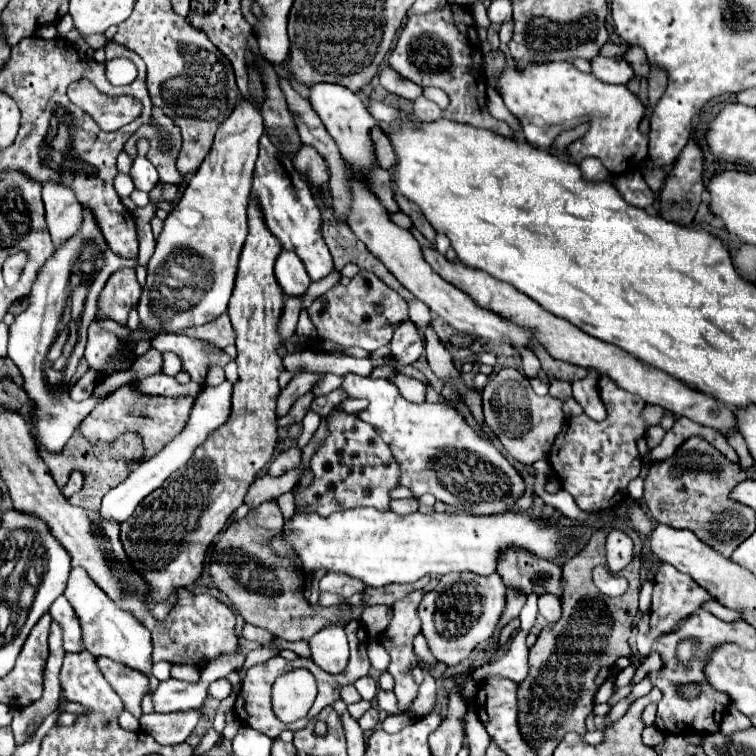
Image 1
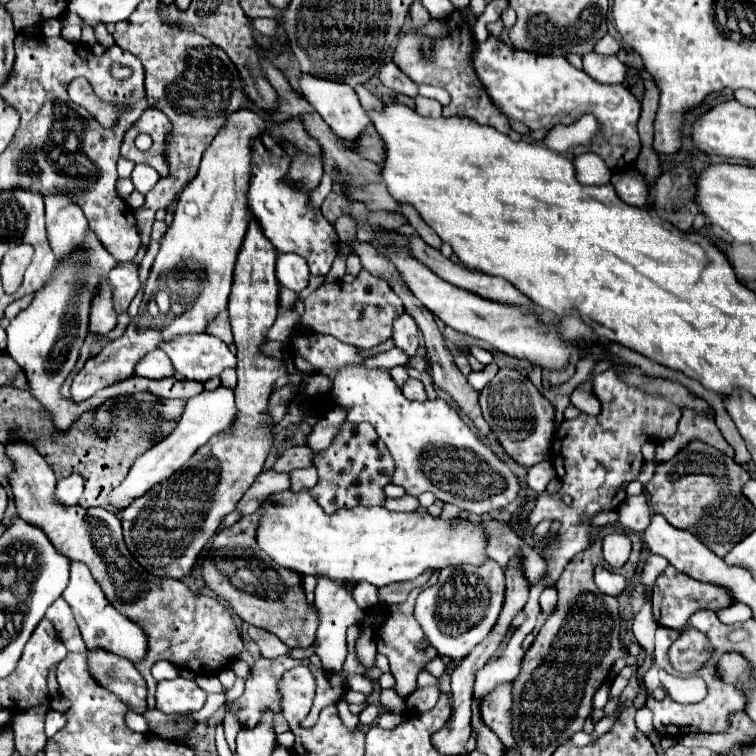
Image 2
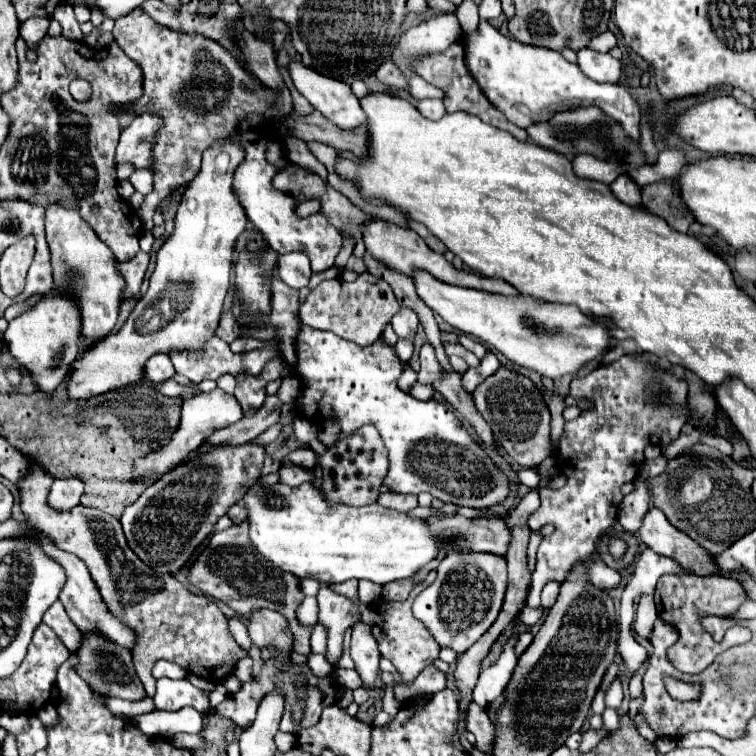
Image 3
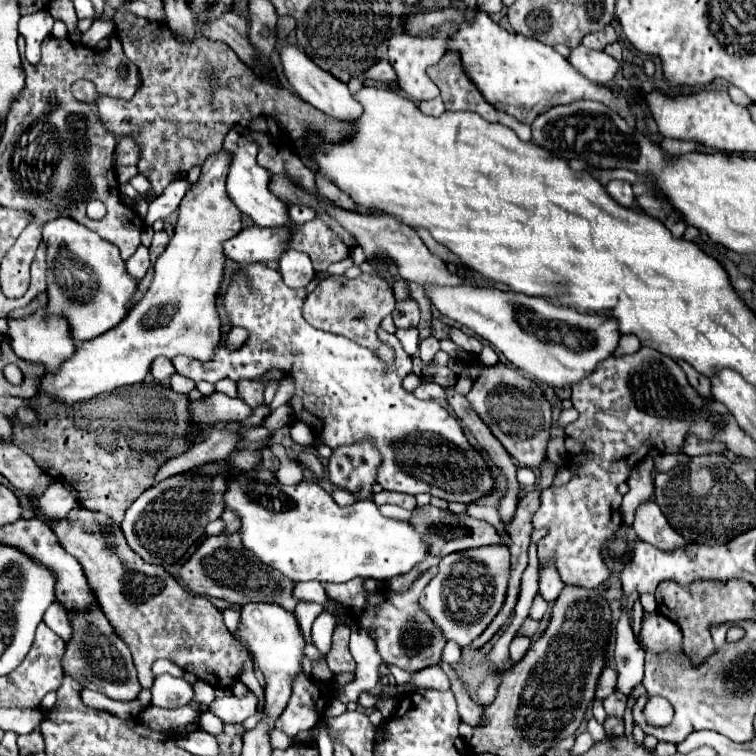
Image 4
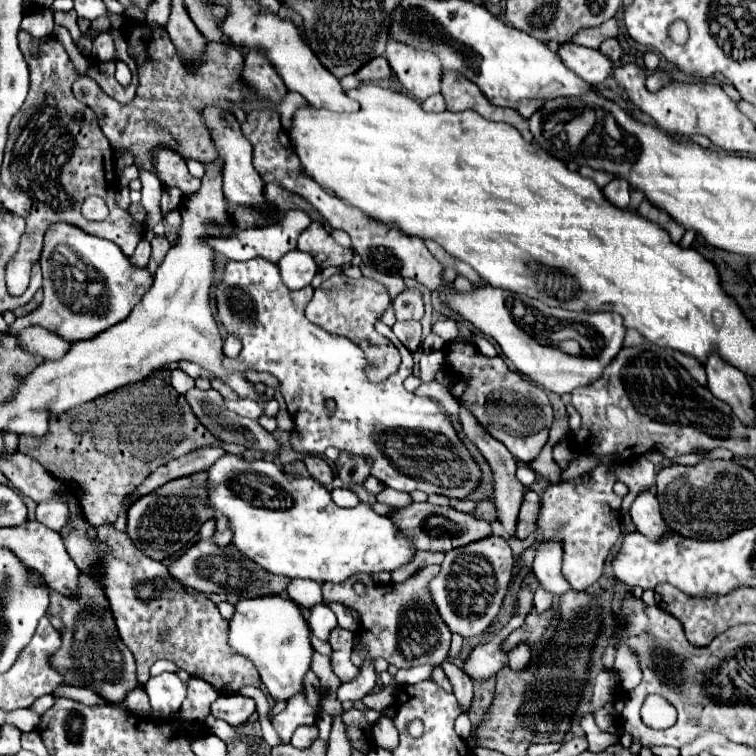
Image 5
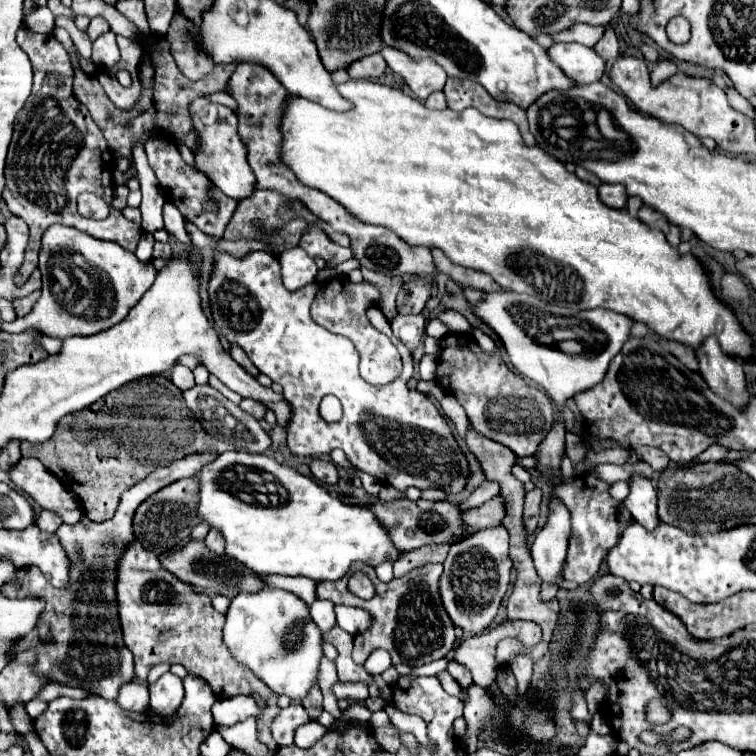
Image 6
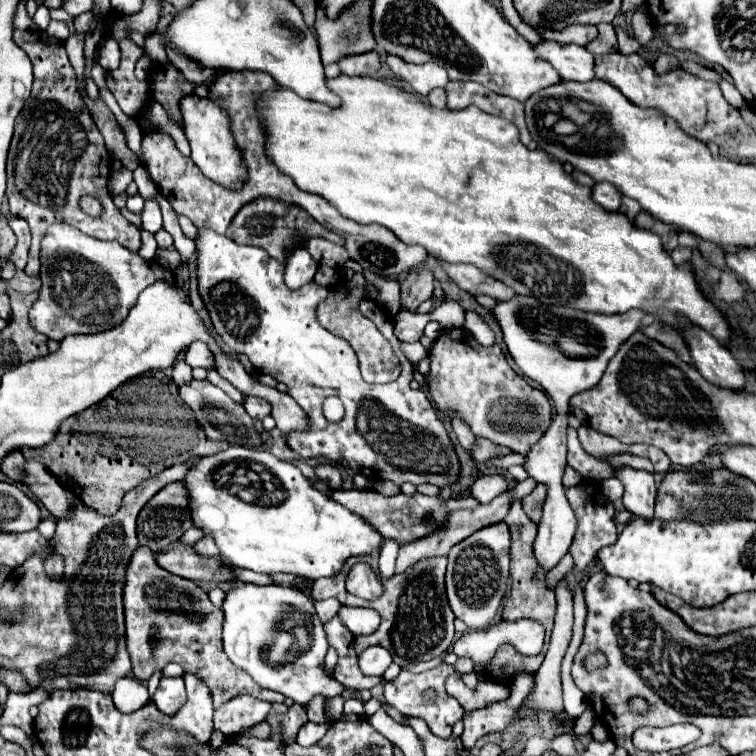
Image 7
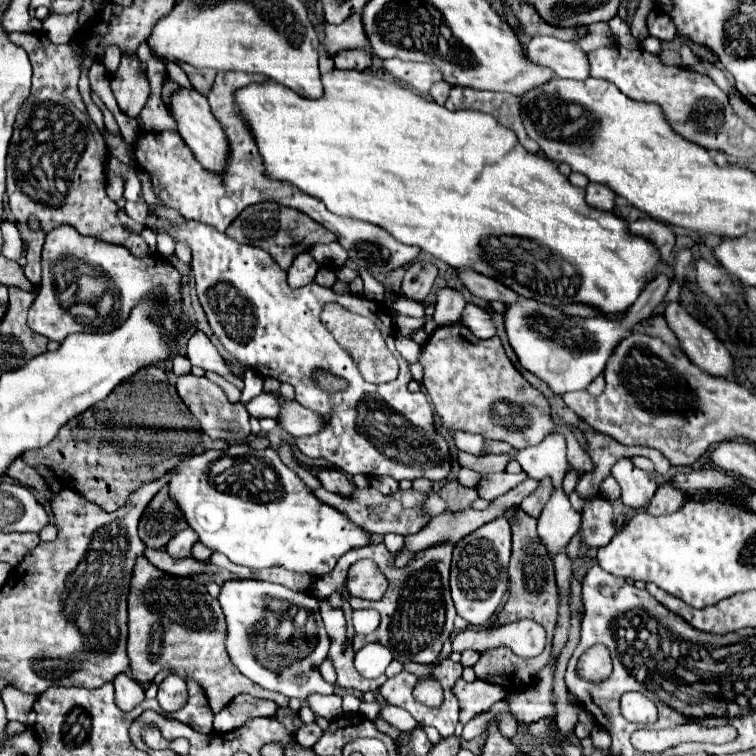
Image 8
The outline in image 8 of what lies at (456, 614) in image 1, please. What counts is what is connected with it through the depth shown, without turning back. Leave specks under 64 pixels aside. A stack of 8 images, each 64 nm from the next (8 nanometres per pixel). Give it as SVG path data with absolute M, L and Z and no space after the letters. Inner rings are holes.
M502 516L474 530L462 538L452 552L450 592L458 616L472 626L484 626L498 610L508 588L508 560L510 560L510 524Z

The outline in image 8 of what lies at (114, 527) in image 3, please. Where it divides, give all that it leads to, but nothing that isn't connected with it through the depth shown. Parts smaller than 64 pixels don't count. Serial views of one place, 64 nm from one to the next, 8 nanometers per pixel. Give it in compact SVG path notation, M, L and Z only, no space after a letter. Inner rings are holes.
M144 556L136 558L128 592L128 658L134 680L150 684L158 672L172 668L182 678L194 678L208 696L212 712L220 712L234 696L250 694L266 698L278 706L288 706L288 698L252 684L226 654L226 622L218 600L214 600L194 578L180 578L158 570Z

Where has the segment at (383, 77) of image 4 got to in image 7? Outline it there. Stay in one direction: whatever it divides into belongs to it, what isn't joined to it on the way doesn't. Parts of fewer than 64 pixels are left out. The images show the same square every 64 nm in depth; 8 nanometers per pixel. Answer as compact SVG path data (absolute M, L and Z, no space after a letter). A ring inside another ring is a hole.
M376 50L360 54L360 56L346 56L338 62L344 74L352 76L374 76L380 70L380 54Z

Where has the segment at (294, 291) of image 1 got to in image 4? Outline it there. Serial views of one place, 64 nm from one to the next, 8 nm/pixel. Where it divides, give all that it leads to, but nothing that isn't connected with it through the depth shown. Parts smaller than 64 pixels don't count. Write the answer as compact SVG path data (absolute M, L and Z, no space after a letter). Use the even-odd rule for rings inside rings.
M288 250L280 256L278 272L284 278L284 284L290 288L306 288L314 278L314 270L308 254L296 250Z

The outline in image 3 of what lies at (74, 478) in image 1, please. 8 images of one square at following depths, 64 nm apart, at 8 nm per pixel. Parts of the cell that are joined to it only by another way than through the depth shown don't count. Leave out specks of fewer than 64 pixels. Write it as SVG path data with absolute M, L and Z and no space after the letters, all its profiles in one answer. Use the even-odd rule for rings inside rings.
M54 480L48 502L52 508L58 510L70 510L80 500L80 484L74 480Z

